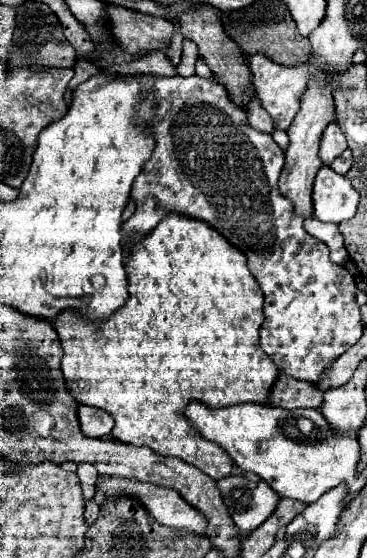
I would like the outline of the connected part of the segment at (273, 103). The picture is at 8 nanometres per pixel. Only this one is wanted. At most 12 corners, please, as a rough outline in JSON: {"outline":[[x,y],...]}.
{"outline":[[263,54],[249,58],[255,94],[287,130],[301,94],[319,70],[281,66]]}

